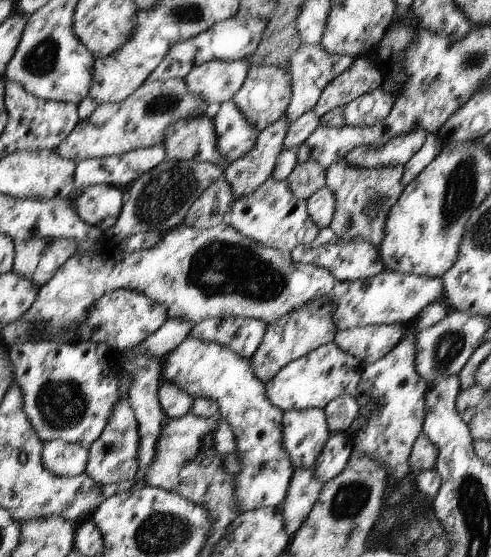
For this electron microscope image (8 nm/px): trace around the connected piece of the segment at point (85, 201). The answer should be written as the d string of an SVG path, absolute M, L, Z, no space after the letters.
M105 183L88 186L84 188L82 193L75 195L74 204L84 221L91 223L93 226L103 227L108 234L109 228L116 224L122 212L122 206L125 204L124 190Z

